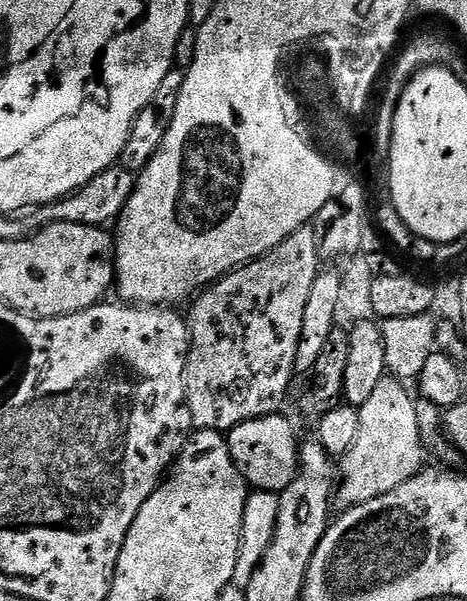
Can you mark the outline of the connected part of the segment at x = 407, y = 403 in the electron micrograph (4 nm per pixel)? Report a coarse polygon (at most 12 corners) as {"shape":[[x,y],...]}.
{"shape":[[383,377],[341,459],[347,508],[425,464],[414,397]]}

